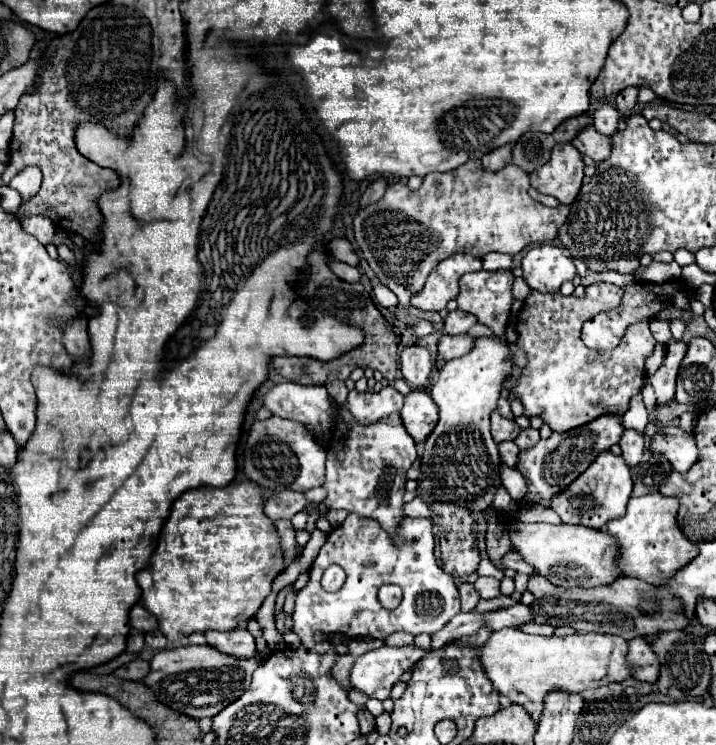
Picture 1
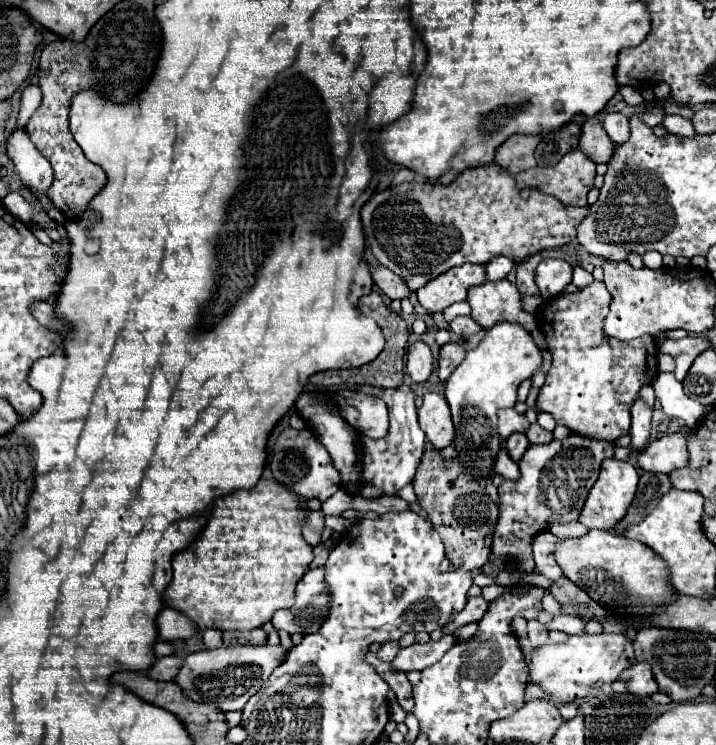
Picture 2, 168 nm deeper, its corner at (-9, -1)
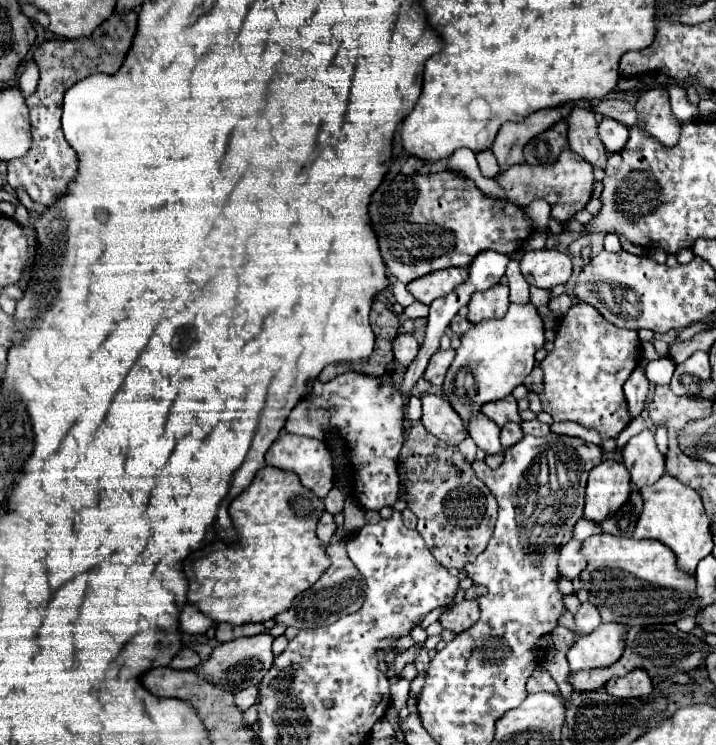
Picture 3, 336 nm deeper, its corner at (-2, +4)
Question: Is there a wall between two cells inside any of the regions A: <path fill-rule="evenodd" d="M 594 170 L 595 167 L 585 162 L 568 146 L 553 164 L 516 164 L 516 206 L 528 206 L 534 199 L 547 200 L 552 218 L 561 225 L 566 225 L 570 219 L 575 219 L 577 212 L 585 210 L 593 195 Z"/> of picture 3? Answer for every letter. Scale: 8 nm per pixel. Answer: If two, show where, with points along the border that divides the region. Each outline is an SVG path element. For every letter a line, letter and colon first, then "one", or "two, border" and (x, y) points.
A: one

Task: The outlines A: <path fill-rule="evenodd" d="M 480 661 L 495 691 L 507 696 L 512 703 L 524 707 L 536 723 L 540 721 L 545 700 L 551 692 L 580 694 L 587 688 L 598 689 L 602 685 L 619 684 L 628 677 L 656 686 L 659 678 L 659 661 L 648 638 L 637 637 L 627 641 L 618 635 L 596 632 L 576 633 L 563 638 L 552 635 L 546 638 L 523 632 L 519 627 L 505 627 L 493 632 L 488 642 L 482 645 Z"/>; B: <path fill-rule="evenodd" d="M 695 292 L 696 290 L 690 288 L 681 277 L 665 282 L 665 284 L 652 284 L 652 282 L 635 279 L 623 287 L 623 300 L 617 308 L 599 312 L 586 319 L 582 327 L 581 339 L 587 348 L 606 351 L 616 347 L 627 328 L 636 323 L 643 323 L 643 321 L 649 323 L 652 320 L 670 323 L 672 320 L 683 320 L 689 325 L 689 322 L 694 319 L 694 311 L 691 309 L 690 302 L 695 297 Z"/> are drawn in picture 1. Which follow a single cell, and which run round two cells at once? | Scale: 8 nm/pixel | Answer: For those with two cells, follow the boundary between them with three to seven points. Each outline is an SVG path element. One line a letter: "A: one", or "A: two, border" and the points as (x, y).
A: two, border (628, 641), (625, 662), (630, 668), (630, 676)
B: one

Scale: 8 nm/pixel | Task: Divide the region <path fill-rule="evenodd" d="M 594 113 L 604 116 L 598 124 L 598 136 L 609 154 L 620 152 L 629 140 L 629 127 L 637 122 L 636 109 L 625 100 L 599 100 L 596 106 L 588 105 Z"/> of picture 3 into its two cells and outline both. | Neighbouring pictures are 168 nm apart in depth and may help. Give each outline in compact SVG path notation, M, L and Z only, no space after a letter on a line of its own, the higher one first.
M599 100L596 106L588 105L589 109L594 113L601 114L604 117L612 118L620 123L624 123L626 127L636 125L637 113L636 109L625 100Z
M604 117L598 124L598 136L609 154L620 152L629 140L629 127L612 118Z

